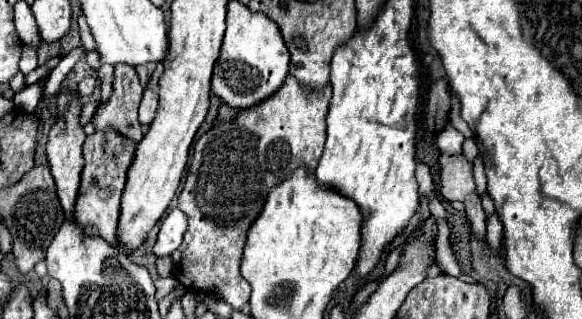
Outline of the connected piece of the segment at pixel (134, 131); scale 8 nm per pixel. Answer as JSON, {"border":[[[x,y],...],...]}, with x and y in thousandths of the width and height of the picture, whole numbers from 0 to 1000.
{"border":[[[198,210],[194,292],[187,317],[170,317],[156,386],[167,411],[201,411],[211,429],[239,448],[246,436],[242,386],[235,379],[235,335],[246,279],[229,210]]]}

